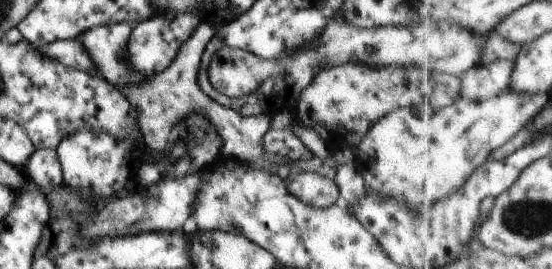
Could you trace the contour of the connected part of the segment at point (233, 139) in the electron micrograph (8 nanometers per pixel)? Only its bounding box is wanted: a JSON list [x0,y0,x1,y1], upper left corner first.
[120,21,353,180]

